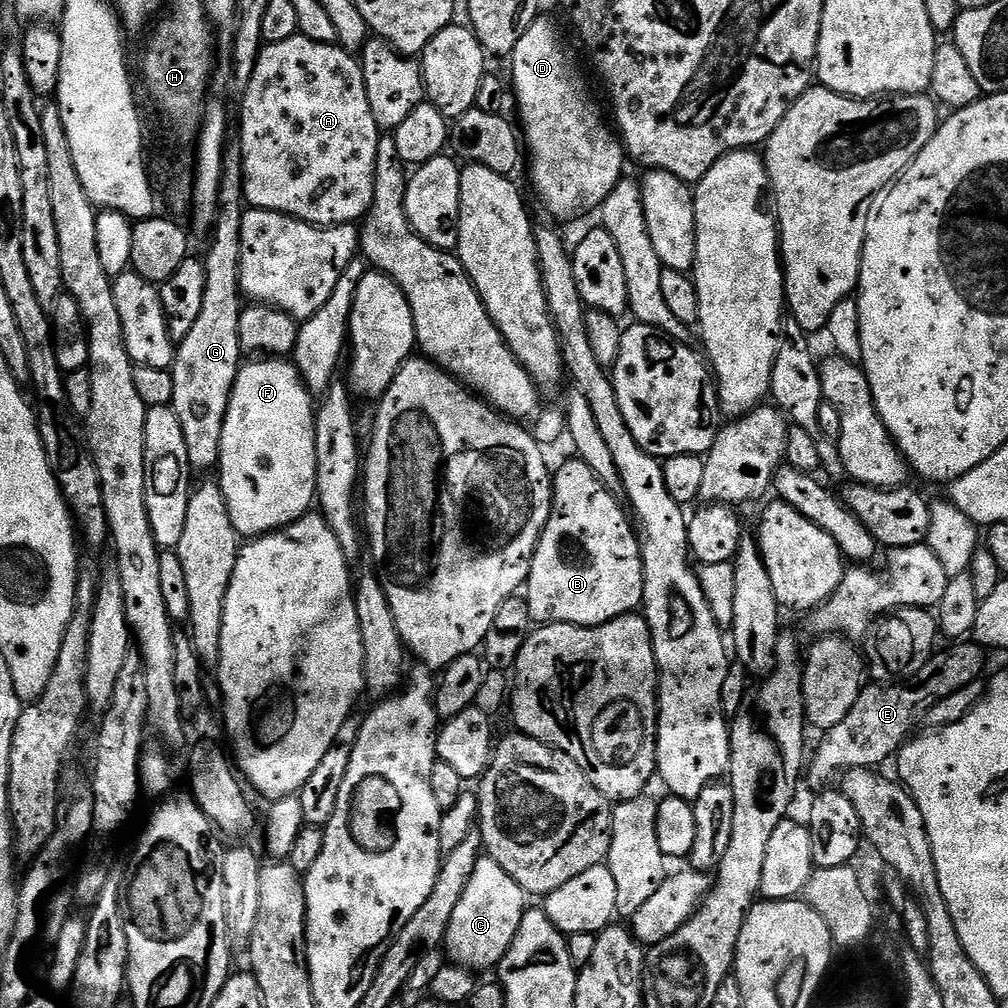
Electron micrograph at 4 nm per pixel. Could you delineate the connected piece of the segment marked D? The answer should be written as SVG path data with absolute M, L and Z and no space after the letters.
M538 18L528 27L526 34L522 34L522 38L518 42L518 46L514 46L510 57L512 63L512 80L510 76L510 84L514 89L514 108L520 111L519 127L522 129L522 140L526 145L526 156L532 159L532 188L536 191L536 196L540 199L540 204L553 216L556 220L572 220L575 216L584 216L587 212L592 212L601 207L605 198L610 194L610 190L614 190L614 186L625 175L624 160L626 161L626 153L624 145L617 133L610 127L609 121L600 117L600 112L594 105L588 101L588 88L584 85L584 80L580 77L578 69L572 65L572 60L568 57L568 52L564 49L564 44L560 41L560 36L556 33L556 28L550 21L545 18Z

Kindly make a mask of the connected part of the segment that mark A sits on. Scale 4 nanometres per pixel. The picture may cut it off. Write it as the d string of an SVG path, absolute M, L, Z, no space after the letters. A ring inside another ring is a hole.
M299 34L286 38L286 42L265 44L260 50L258 66L254 66L254 78L250 78L250 86L244 99L239 101L238 108L240 108L238 147L240 157L244 159L244 199L251 207L261 208L267 212L281 212L284 216L292 216L307 224L315 224L318 228L334 228L341 224L355 225L363 221L368 211L372 209L372 199L376 193L376 159L382 131L375 124L371 114L361 61L353 53L344 51L337 43L314 42Z

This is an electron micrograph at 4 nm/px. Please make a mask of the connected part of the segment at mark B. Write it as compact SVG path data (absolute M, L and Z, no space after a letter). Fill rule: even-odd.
M571 459L557 472L555 469L552 476L552 509L532 555L526 599L537 625L576 624L580 628L597 628L619 616L635 613L643 605L644 559L637 529L621 501L603 485L586 462Z

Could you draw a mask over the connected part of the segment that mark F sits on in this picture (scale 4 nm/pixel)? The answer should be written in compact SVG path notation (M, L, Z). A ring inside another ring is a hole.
M256 358L253 364L245 363L240 373L236 375L236 385L232 388L232 397L226 410L226 418L222 426L222 442L220 443L220 462L218 465L218 483L222 494L226 498L226 510L230 516L230 522L234 526L236 535L241 538L255 538L264 536L267 532L276 532L287 524L301 520L309 515L316 499L316 459L314 458L314 422L316 413L314 411L314 398L304 385L303 378L292 362L284 358Z

